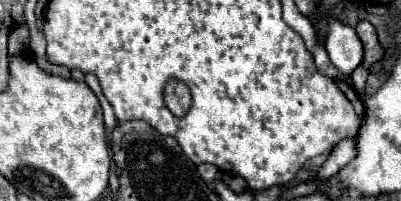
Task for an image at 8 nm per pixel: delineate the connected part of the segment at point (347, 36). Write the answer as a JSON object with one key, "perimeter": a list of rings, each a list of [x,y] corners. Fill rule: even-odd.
{"perimeter":[[[340,21],[328,23],[326,43],[324,43],[332,65],[344,75],[352,75],[352,71],[363,61],[363,45],[353,27]]]}

